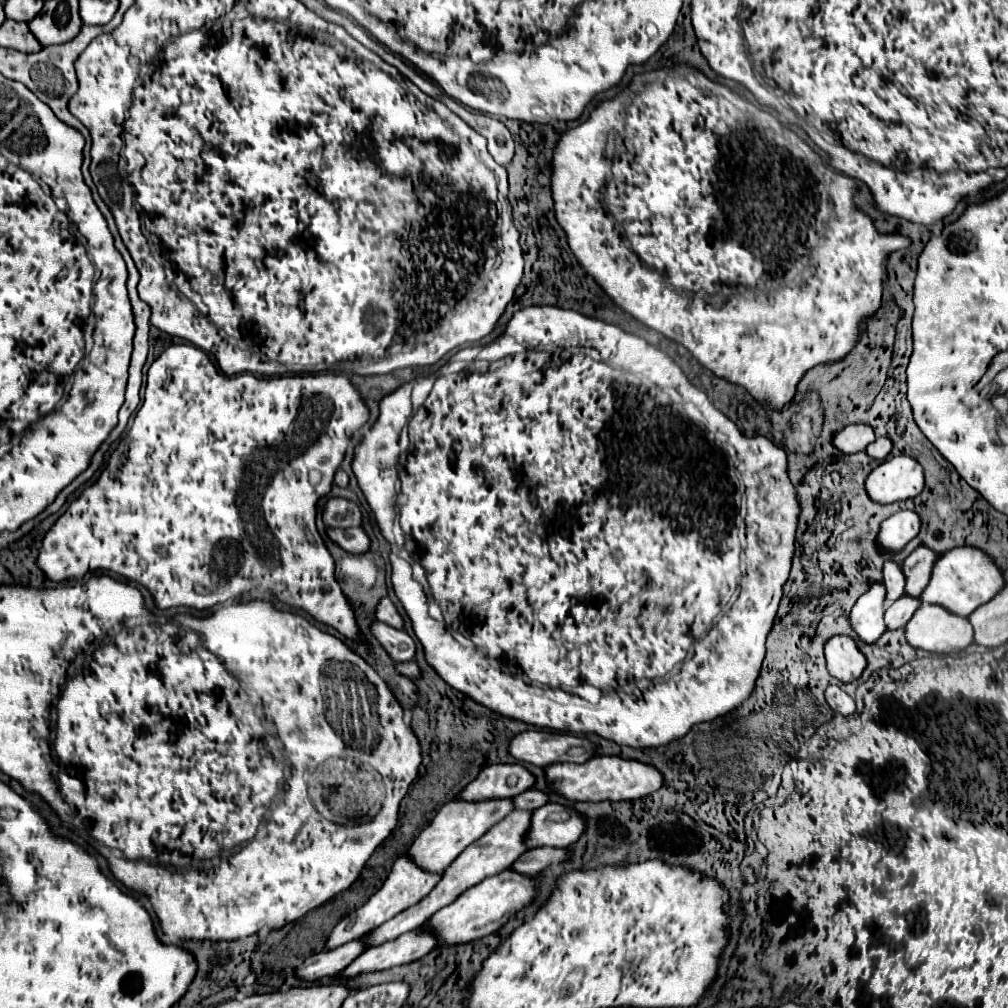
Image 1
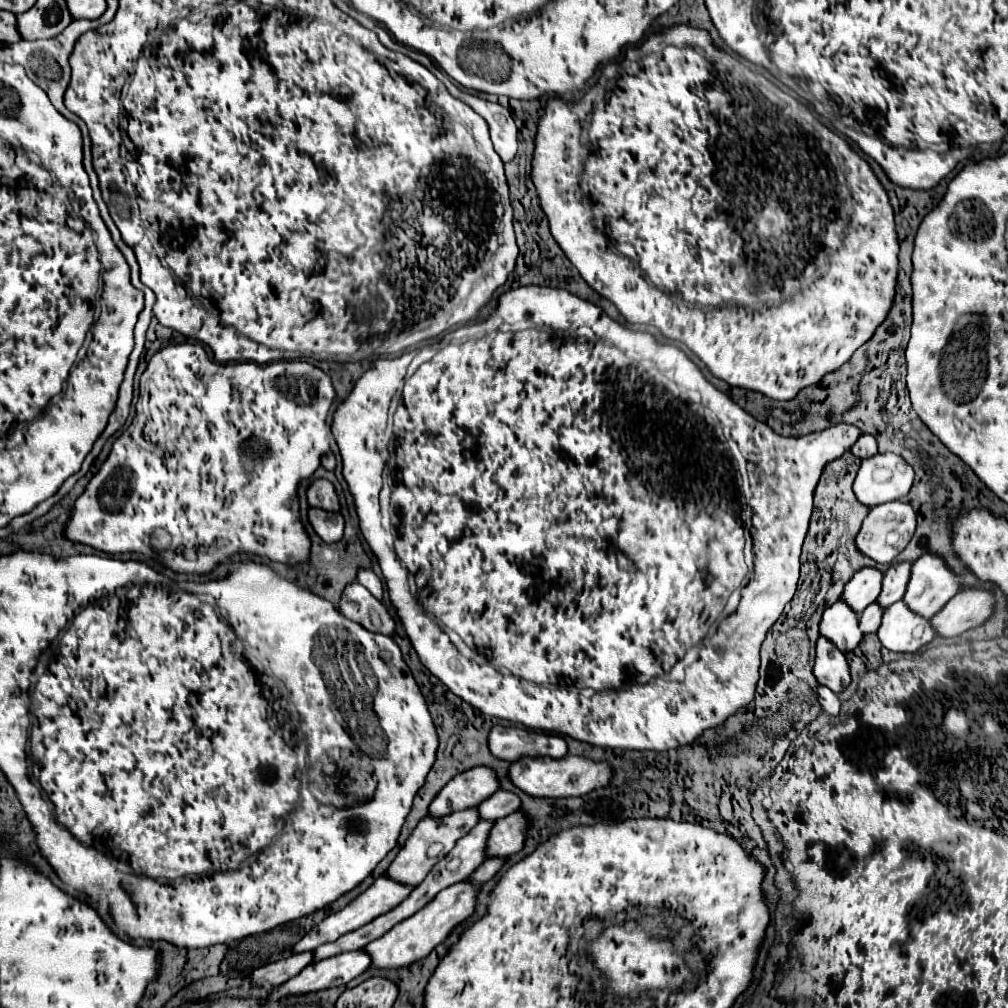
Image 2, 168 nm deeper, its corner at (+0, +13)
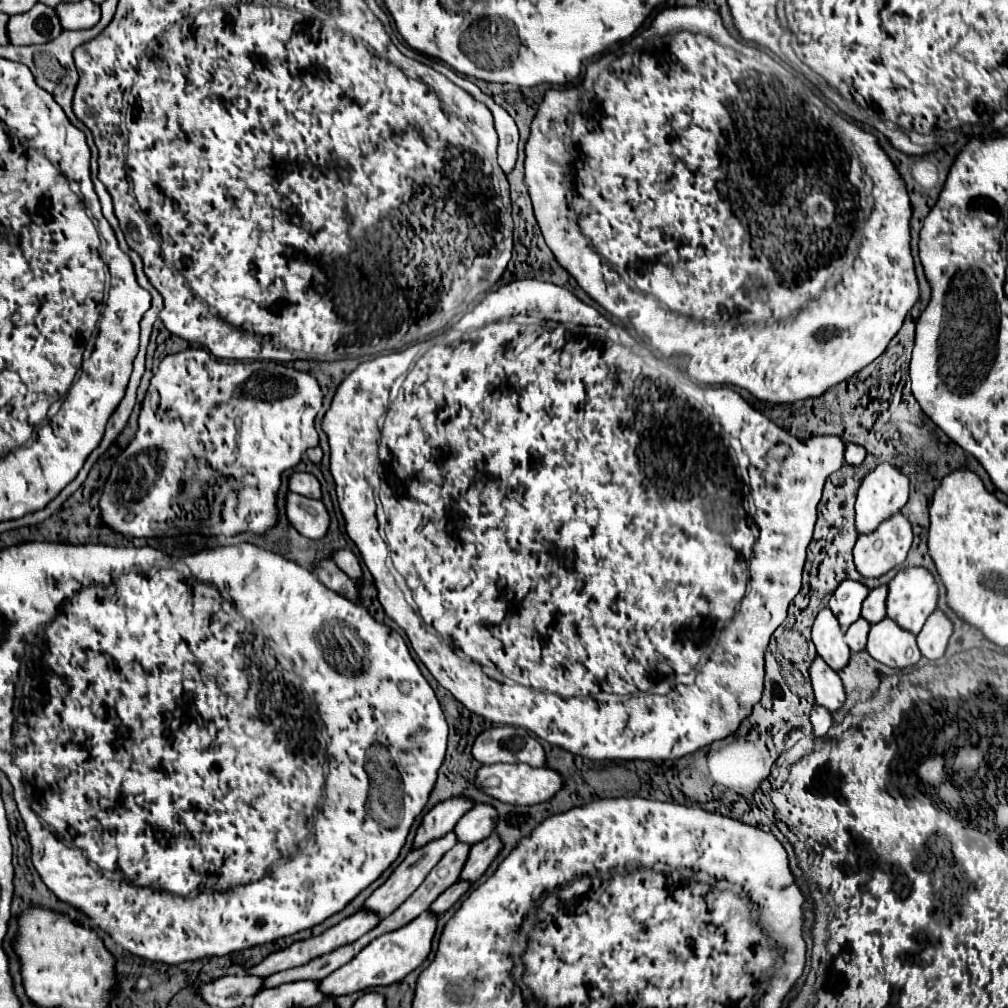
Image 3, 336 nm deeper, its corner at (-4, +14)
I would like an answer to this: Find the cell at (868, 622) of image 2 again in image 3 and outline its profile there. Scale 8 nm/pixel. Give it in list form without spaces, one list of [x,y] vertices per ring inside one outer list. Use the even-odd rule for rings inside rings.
[[[856,620],[844,634],[846,638],[846,644],[850,646],[852,652],[858,652],[858,650],[864,650],[866,646],[866,638],[868,638],[868,630],[870,630],[870,624],[866,620]]]

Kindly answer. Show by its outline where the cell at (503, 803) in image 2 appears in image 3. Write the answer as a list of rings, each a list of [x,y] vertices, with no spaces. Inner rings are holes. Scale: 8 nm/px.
[[[488,804],[472,806],[472,810],[468,810],[454,826],[456,842],[466,842],[466,844],[474,846],[474,844],[486,840],[496,826],[496,814],[494,812],[496,810]]]

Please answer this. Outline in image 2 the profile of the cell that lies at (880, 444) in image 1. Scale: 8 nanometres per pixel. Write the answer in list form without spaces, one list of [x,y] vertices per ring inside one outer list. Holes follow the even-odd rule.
[[[864,433],[864,435],[860,435],[860,439],[854,443],[852,453],[854,453],[856,457],[860,457],[860,459],[872,457],[872,455],[878,453],[878,443],[876,443],[876,439],[874,439],[872,435]]]

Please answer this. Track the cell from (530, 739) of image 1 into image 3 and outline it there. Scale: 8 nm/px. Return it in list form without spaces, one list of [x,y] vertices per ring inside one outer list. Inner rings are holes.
[[[496,726],[480,732],[474,740],[472,756],[480,764],[522,762],[532,768],[540,768],[546,762],[544,748],[540,746],[540,742],[524,728],[514,726]]]

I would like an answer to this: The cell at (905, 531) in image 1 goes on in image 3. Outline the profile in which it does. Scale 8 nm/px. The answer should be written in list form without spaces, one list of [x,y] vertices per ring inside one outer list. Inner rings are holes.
[[[900,512],[880,524],[874,534],[860,536],[854,546],[854,566],[862,578],[876,578],[900,566],[912,544],[912,526]]]

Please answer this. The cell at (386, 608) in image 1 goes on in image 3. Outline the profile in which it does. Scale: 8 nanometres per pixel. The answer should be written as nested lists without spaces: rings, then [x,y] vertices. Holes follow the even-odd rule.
[[[348,548],[334,550],[334,552],[330,554],[330,558],[332,558],[332,562],[338,564],[338,568],[340,568],[342,572],[346,572],[352,580],[358,580],[358,578],[362,576],[360,560],[358,560],[358,556],[356,556],[352,550],[348,550]]]

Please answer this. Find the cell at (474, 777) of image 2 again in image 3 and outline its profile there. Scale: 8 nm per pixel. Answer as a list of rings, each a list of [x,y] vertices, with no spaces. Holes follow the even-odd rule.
[[[450,798],[448,802],[436,804],[424,818],[416,832],[412,848],[422,848],[432,840],[438,840],[452,832],[456,822],[472,808],[472,802],[468,798]]]

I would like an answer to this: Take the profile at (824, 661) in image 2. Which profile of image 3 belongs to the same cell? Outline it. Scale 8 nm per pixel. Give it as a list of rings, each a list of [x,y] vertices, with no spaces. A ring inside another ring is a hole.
[[[816,658],[810,666],[810,680],[816,706],[826,706],[826,710],[830,710],[832,714],[842,708],[846,700],[842,680],[838,672],[834,672],[822,658]]]

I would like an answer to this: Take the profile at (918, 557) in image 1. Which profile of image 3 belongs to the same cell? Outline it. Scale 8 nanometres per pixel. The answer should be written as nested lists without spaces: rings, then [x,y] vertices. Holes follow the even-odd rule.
[[[886,586],[874,588],[866,602],[862,604],[862,612],[860,616],[870,622],[870,624],[878,624],[882,618],[886,618]]]

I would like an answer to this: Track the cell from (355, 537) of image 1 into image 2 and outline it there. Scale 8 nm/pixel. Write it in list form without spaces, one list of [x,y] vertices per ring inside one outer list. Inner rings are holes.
[[[310,509],[308,511],[310,523],[314,531],[326,541],[326,543],[336,543],[344,535],[344,517],[342,513],[334,511],[324,511],[324,509]]]

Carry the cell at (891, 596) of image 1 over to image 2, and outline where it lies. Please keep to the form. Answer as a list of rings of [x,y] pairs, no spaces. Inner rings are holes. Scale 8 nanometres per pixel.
[[[864,567],[844,587],[842,601],[862,613],[864,607],[878,599],[878,591],[882,591],[882,571],[876,567]]]

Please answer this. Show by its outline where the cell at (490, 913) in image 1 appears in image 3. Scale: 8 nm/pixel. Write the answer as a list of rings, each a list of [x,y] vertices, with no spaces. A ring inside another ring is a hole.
[[[424,912],[416,920],[412,920],[410,924],[406,924],[404,928],[394,930],[394,932],[390,932],[386,936],[376,938],[356,958],[352,958],[346,966],[342,966],[342,968],[334,970],[330,976],[326,976],[318,984],[320,992],[324,996],[328,996],[328,998],[338,998],[338,996],[362,992],[366,988],[390,986],[390,984],[402,980],[406,974],[410,974],[412,970],[416,970],[426,960],[426,956],[430,954],[432,936],[436,932],[436,920],[438,918],[432,912]]]

